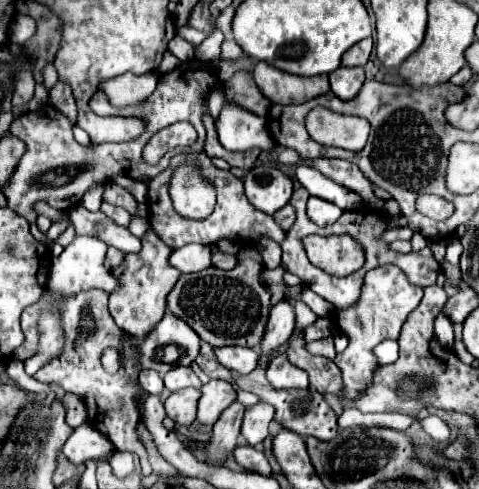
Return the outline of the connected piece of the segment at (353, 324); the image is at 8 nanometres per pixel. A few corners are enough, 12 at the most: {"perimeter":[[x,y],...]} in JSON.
{"perimeter":[[400,267],[364,275],[334,311],[348,347],[334,359],[346,399],[370,383],[374,345],[396,339],[422,289]]}

